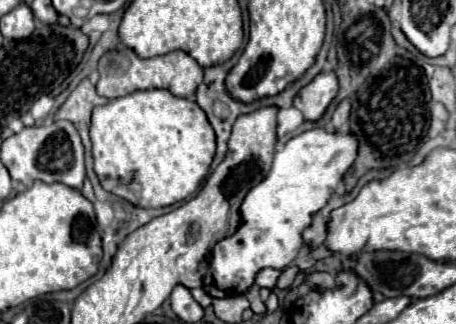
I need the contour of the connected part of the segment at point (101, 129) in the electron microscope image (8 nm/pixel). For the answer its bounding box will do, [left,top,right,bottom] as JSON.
[90,89,216,209]

